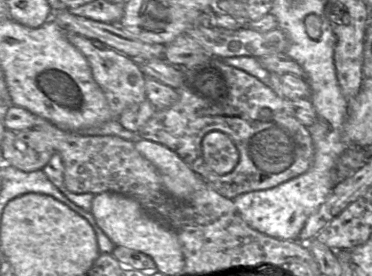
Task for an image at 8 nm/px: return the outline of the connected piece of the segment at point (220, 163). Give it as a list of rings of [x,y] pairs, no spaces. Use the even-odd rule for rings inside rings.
[[[223,132],[207,133],[201,145],[205,163],[217,174],[229,173],[238,163],[238,151],[230,137]]]

